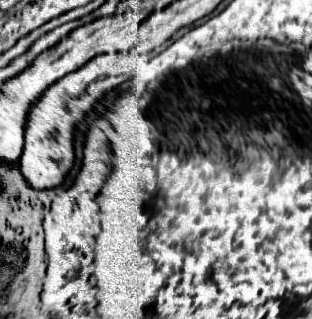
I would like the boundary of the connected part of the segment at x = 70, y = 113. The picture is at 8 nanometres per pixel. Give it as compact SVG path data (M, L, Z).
M130 53L100 55L88 61L88 65L84 65L82 69L62 77L62 81L56 81L52 89L48 89L32 105L26 121L26 143L20 155L20 169L34 189L50 189L64 181L66 173L74 163L74 147L72 147L74 123L84 119L84 115L92 109L92 105L100 97L106 95L106 91L128 81L132 75L134 75L134 63Z

